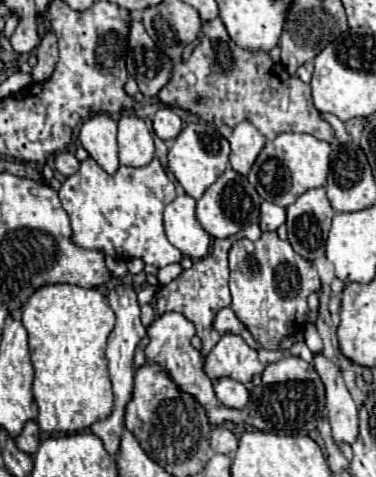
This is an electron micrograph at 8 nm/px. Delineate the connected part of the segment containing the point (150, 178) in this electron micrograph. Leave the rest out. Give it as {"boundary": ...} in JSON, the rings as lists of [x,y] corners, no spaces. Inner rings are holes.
{"boundary":[[[87,158],[59,190],[61,204],[71,218],[75,244],[101,250],[119,260],[141,258],[145,264],[159,268],[183,260],[183,254],[167,240],[163,230],[163,208],[175,196],[175,182],[169,180],[159,158],[143,168],[119,166],[115,174],[107,174],[93,158]]]}

